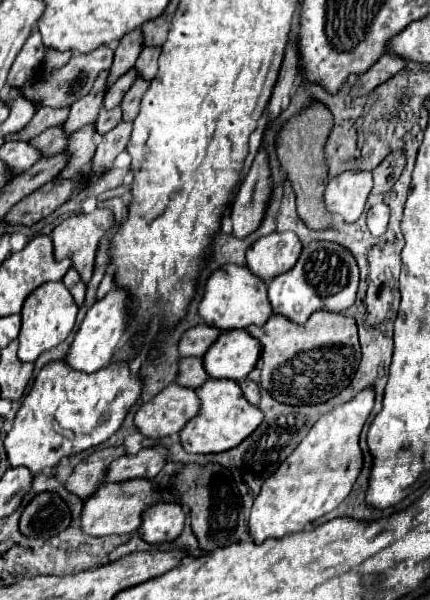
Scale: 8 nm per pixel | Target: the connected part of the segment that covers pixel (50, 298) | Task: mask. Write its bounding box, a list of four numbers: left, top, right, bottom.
[17,282,77,362]

